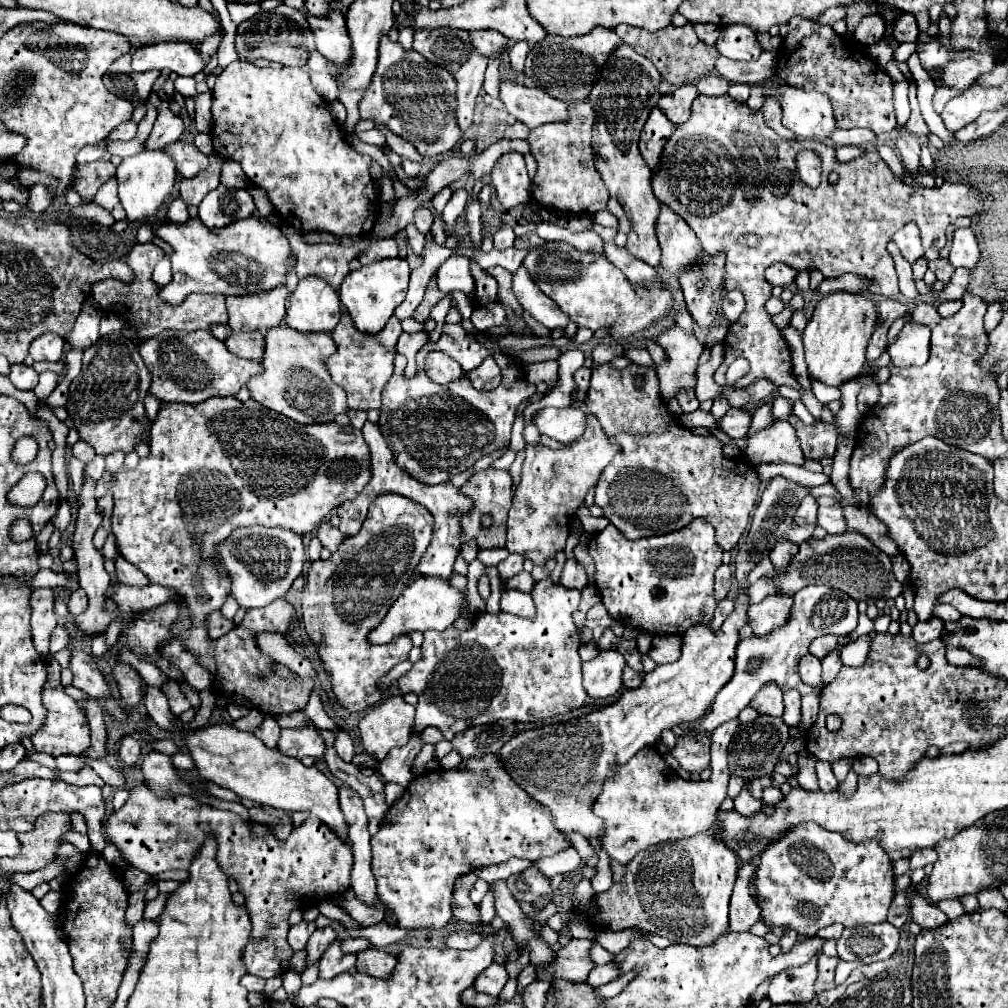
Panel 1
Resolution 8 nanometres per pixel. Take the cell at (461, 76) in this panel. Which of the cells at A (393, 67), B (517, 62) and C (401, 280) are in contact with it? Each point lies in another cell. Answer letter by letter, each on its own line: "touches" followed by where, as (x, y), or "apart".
A: touches (456, 105)
B: apart
C: apart

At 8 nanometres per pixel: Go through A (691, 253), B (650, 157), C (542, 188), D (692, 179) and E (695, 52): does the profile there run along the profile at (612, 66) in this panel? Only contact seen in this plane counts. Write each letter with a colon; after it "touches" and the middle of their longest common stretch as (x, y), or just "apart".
A: touches (657, 237)
B: touches (639, 137)
C: touches (593, 151)
D: touches (653, 189)
E: touches (644, 56)

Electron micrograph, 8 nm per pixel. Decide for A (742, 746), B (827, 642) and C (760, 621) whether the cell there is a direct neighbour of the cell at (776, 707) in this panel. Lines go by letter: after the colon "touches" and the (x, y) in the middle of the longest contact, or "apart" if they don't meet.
A: touches (770, 715)
B: apart
C: apart

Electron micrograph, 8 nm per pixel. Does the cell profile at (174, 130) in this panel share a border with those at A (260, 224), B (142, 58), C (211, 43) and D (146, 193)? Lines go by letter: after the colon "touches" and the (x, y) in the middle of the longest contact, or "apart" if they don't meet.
A: apart
B: apart
C: apart
D: touches (153, 149)

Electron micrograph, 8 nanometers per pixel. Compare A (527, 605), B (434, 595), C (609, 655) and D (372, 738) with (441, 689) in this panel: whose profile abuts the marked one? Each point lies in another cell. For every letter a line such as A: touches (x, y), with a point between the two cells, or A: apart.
A: touches (523, 617)
B: touches (438, 631)
C: touches (582, 681)
D: touches (414, 718)

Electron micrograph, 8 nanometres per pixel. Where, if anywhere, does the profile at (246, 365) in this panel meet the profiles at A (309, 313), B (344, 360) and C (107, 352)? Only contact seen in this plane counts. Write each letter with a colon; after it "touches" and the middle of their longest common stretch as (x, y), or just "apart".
A: apart
B: apart
C: touches (146, 367)

